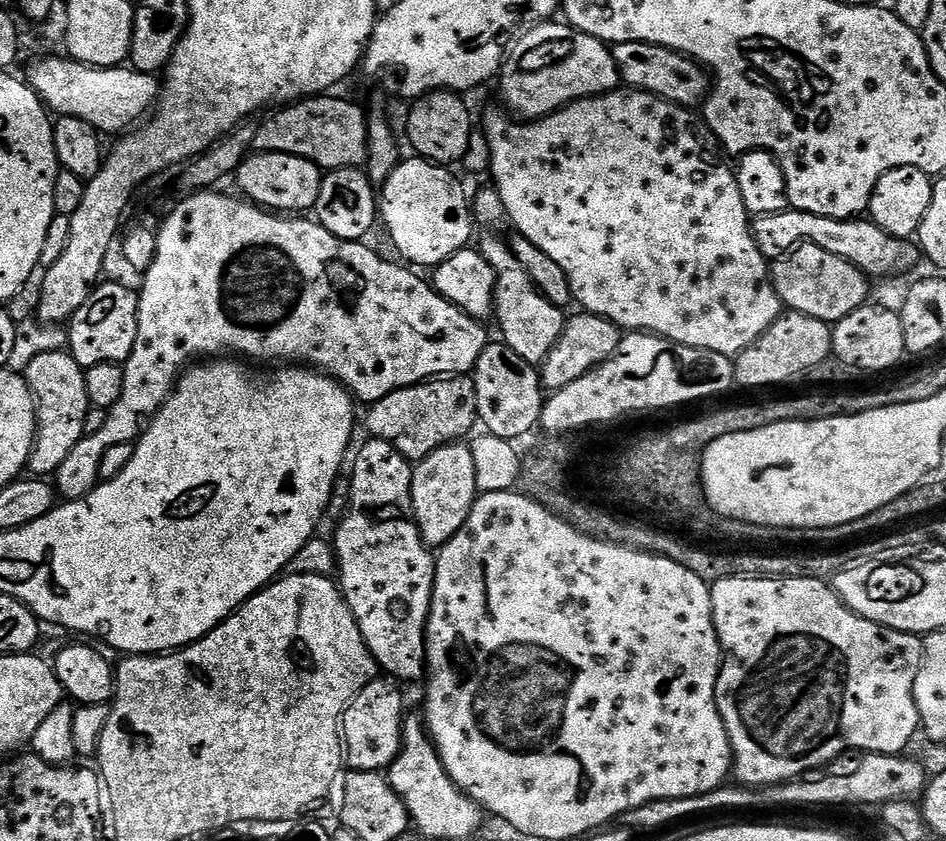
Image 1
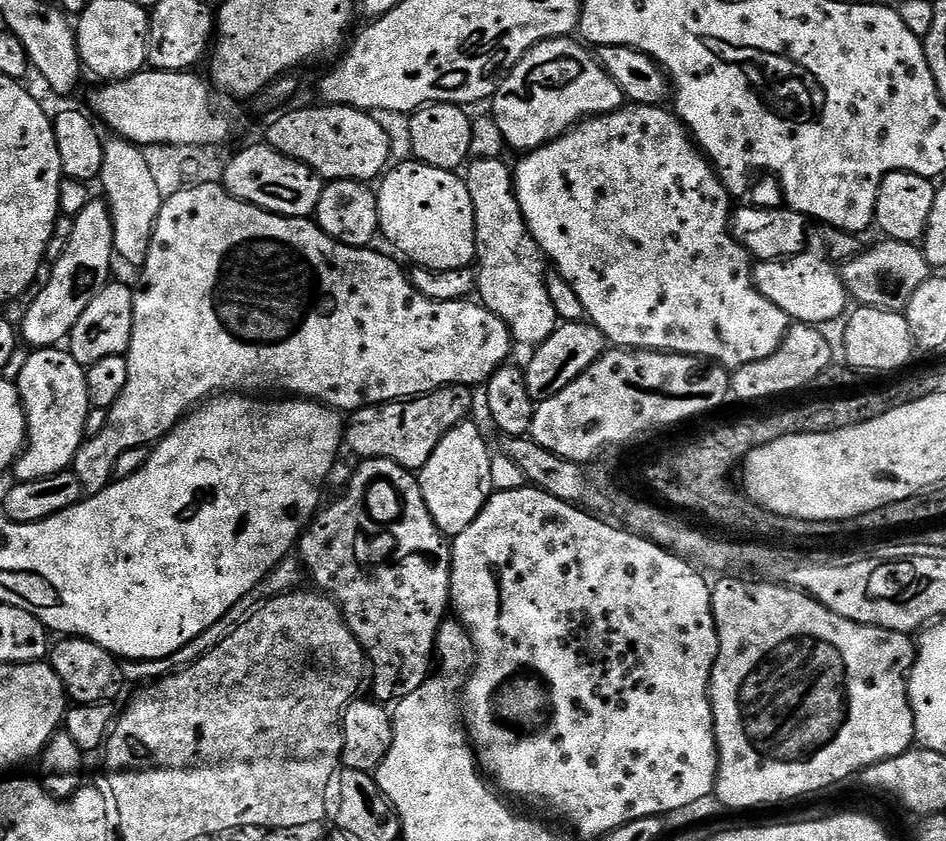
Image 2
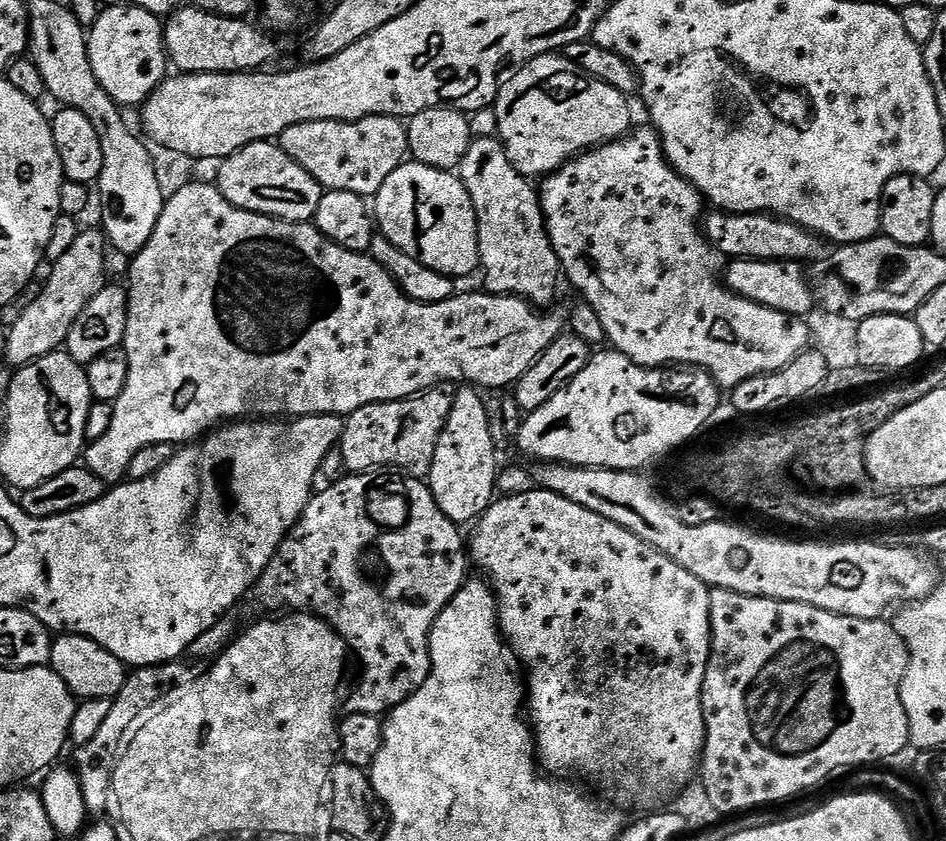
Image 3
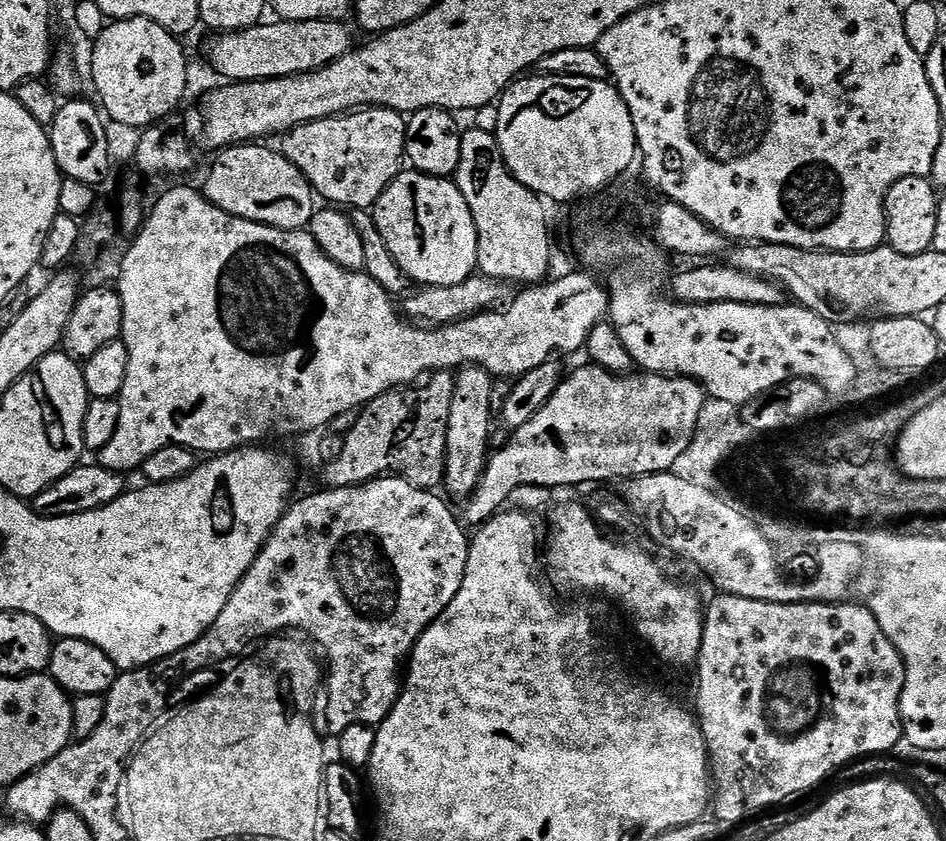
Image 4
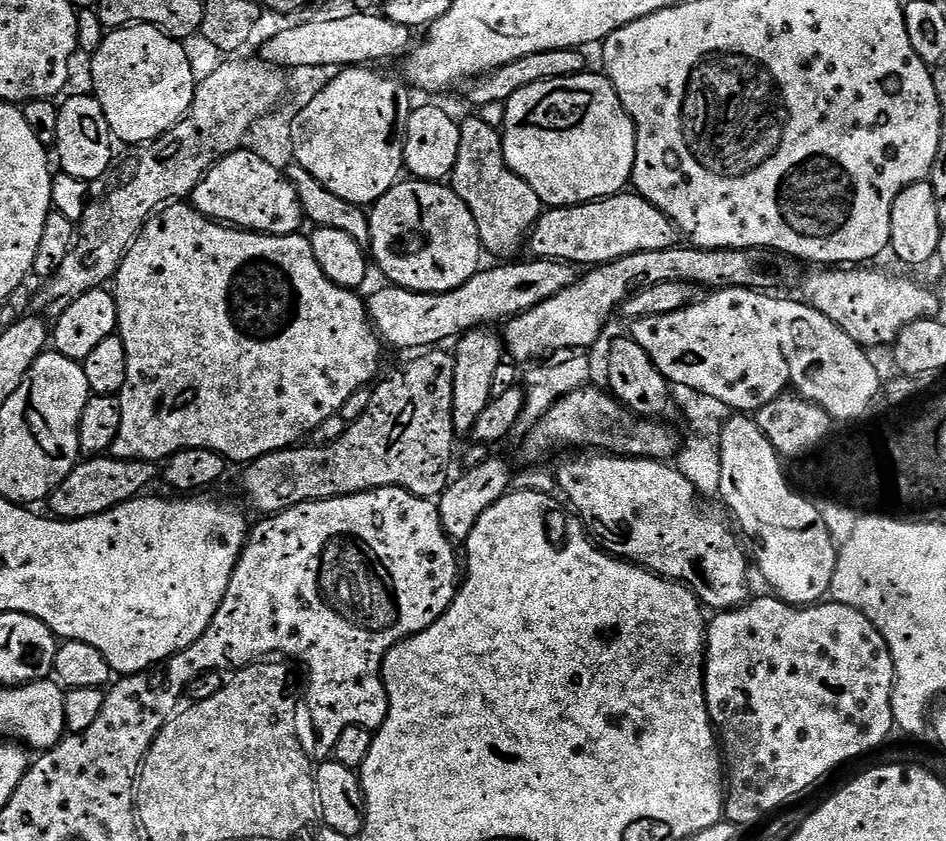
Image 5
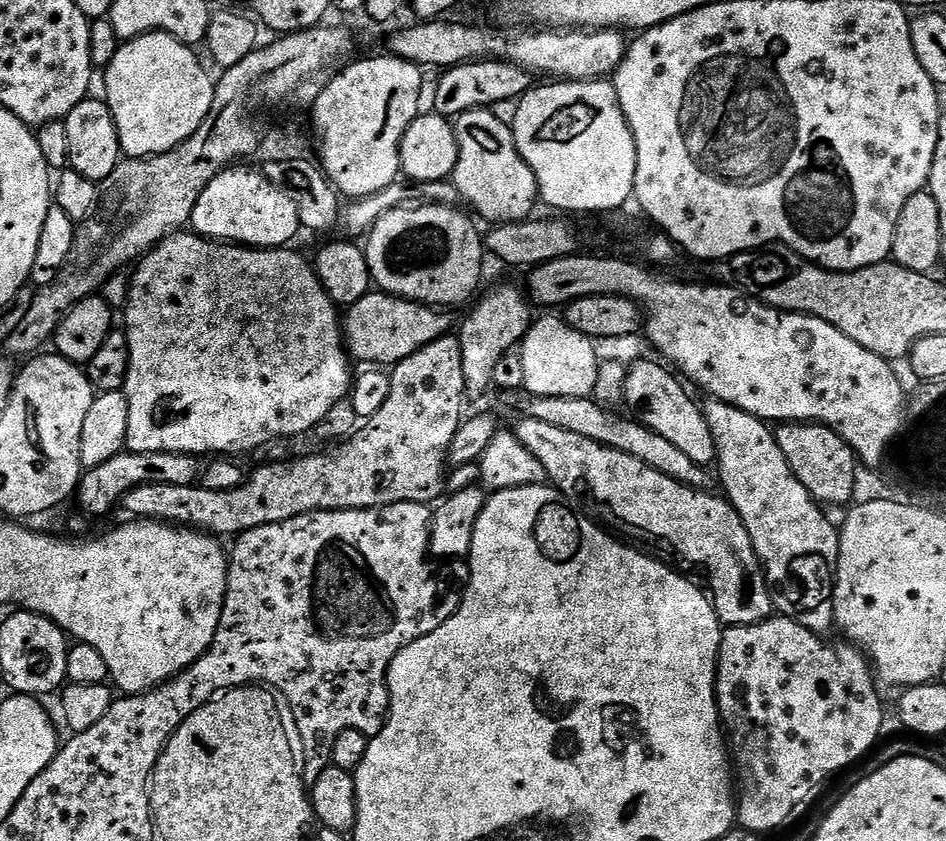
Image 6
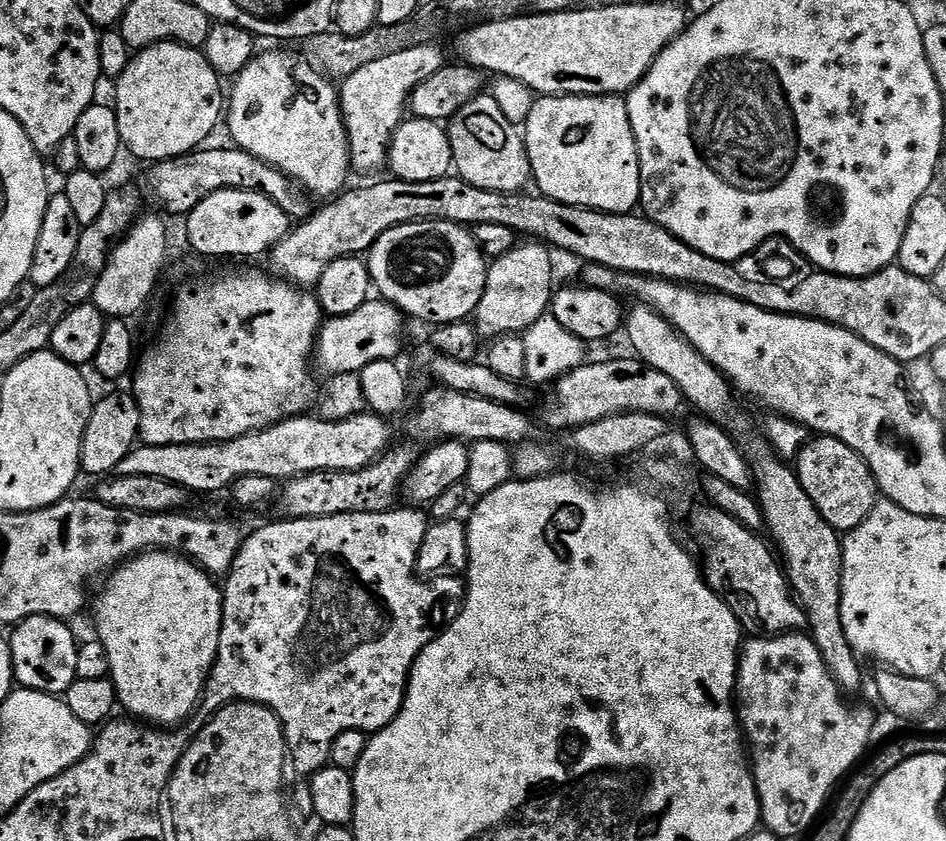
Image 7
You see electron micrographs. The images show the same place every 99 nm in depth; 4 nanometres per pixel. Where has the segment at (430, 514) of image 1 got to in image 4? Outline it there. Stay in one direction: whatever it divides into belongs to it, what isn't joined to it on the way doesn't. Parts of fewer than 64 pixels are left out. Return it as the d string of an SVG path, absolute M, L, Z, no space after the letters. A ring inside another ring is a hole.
M465 366L455 373L456 389L454 390L454 402L450 402L450 422L446 430L446 458L444 459L444 483L448 488L447 495L467 498L478 486L478 482L484 473L484 467L488 465L490 447L488 448L488 431L492 428L492 416L494 420L494 408L492 412L492 384L494 377L485 370L475 366Z

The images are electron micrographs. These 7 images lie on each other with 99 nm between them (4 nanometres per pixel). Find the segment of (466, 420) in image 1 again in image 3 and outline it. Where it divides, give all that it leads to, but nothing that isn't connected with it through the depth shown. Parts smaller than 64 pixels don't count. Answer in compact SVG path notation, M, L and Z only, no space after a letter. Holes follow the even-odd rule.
M437 386L418 396L407 396L404 400L391 400L354 410L351 416L343 421L344 432L338 438L338 456L340 452L345 466L348 467L347 471L355 474L373 470L399 470L409 476L427 477L434 462L434 450L438 446L438 438L450 418L453 395L451 387Z

